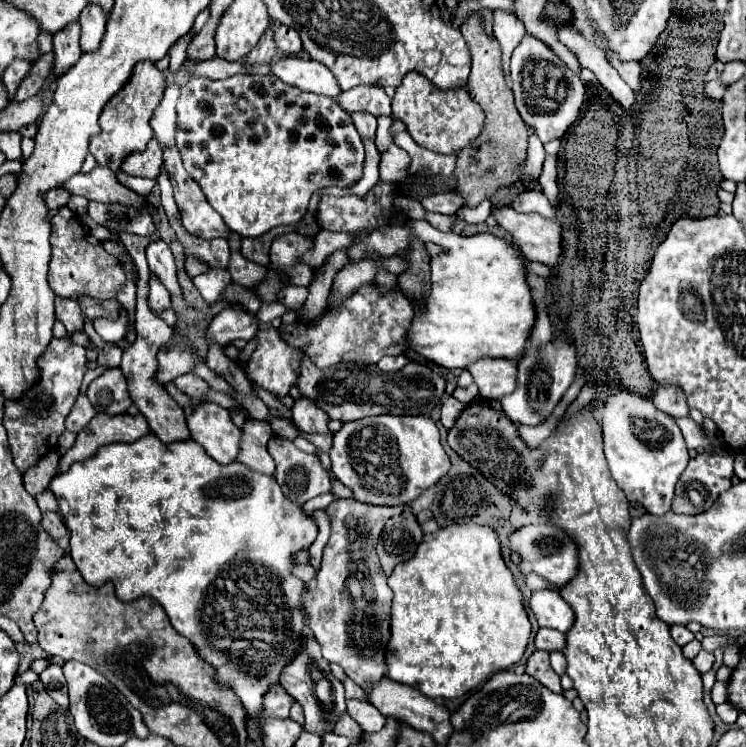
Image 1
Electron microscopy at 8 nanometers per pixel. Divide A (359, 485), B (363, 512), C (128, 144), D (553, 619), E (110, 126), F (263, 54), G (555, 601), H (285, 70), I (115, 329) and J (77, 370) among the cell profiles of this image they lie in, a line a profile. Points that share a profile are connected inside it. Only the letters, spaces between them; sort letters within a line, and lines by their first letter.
A
B
C E
D G
F
H
I
J

